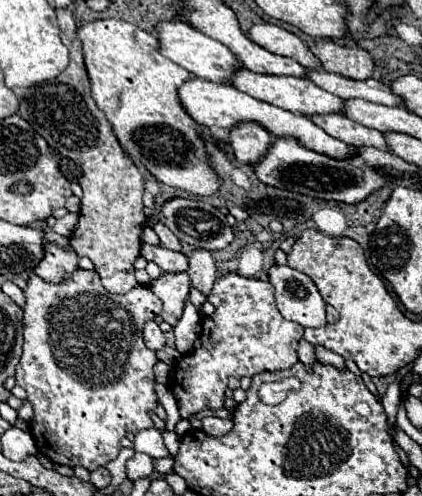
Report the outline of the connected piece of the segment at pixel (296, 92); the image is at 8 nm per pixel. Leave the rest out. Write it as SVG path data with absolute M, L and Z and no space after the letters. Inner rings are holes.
M237 70L231 78L233 86L257 100L269 102L273 106L279 106L283 110L295 112L295 114L305 114L305 116L315 116L315 114L341 114L345 102L339 96L333 96L319 86L315 86L309 78L293 78L293 76L269 76L269 74L255 74L251 70Z

